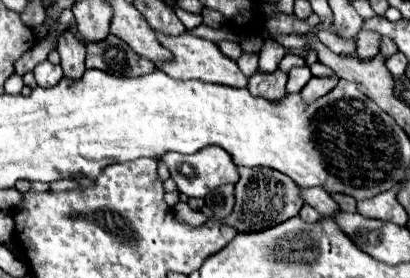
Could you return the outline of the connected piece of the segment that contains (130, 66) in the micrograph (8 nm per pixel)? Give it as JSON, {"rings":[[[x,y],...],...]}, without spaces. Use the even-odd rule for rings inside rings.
{"rings":[[[114,34],[100,42],[90,42],[86,50],[86,68],[98,68],[114,76],[140,76],[156,68],[152,62],[136,56],[128,44]]]}

